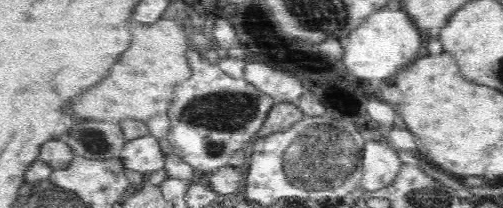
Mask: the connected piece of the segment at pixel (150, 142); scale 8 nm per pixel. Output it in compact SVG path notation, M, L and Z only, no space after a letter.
M151 135L127 142L119 159L126 169L143 175L164 169L166 161L158 141Z

